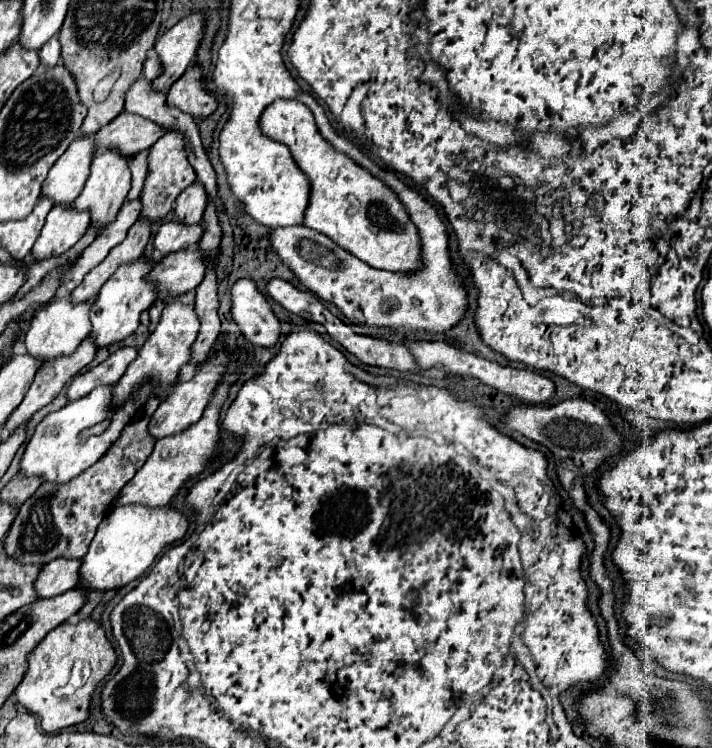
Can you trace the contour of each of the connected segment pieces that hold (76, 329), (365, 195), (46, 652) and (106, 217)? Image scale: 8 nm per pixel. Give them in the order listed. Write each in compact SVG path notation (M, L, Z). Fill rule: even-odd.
M54 296L42 310L38 310L30 322L28 332L24 334L24 344L28 354L44 360L52 360L58 356L72 354L78 344L88 336L92 330L92 324L88 320L88 308L92 308L92 300L84 300L80 304L74 304L72 298L58 298Z
M276 100L272 102L262 118L260 118L260 128L266 136L270 136L272 140L284 142L290 152L292 158L296 160L296 164L304 170L304 174L310 178L312 184L312 192L310 192L310 204L306 208L304 214L304 224L316 232L326 234L328 238L332 238L340 248L348 250L350 254L354 254L356 258L360 258L362 262L366 262L372 268L378 270L390 270L390 272L418 272L422 268L422 258L420 258L420 234L416 232L416 224L412 224L408 212L404 212L404 204L400 204L400 198L376 176L372 176L366 168L360 168L356 162L352 162L352 158L342 156L342 152L336 152L336 148L332 148L332 144L328 144L322 136L320 130L316 128L314 116L308 110L308 106L300 104L298 100ZM348 196L354 196L360 204L358 212L348 214Z
M92 618L80 622L64 622L48 632L40 646L30 654L28 672L16 688L18 702L38 716L44 732L56 732L76 726L90 716L94 688L116 666L116 652L106 638L104 628Z
M108 148L94 156L92 160L92 170L86 180L84 190L80 196L74 200L76 210L88 210L92 216L92 224L98 224L98 230L102 230L108 222L112 222L120 210L120 206L126 202L126 194L130 190L130 168L128 168L128 158L124 158L118 150Z

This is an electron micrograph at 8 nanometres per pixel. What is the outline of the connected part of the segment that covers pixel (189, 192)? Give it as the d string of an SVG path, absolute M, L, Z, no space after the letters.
M200 182L190 184L184 192L180 192L176 200L176 218L184 224L196 224L202 220L204 208L208 204L208 194Z

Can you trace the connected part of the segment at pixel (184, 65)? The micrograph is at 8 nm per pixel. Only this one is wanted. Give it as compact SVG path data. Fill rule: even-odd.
M192 12L158 38L156 52L164 66L164 74L152 82L158 92L168 92L192 64L204 36L204 22L202 12ZM162 84L164 88L160 88Z

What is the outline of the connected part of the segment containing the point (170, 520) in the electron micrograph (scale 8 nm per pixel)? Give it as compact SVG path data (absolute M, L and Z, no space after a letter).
M126 504L114 508L100 522L90 550L82 558L80 586L86 586L88 590L112 590L126 586L152 566L164 546L178 542L186 532L188 516L172 504L160 508L148 508L144 504Z

